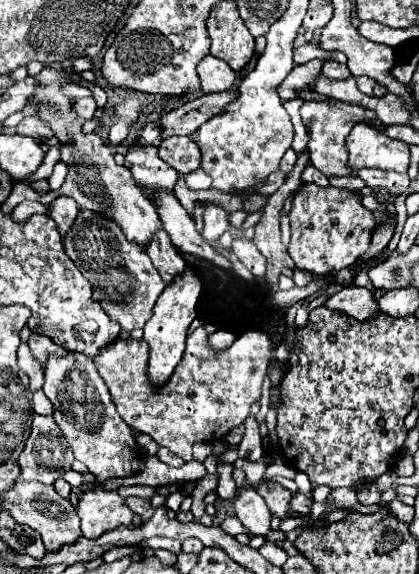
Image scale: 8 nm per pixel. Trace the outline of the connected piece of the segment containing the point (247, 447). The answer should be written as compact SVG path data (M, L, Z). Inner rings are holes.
M247 417L245 419L245 435L239 443L239 457L249 459L249 461L257 461L263 455L263 443L261 443L261 435L259 435L259 425L255 421L255 417Z

